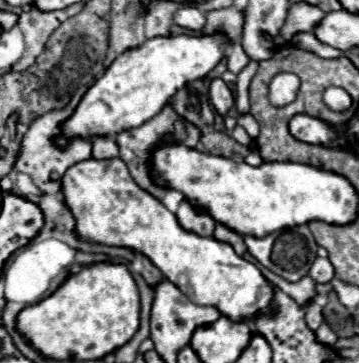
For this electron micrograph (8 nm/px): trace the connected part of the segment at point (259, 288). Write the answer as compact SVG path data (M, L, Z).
M89 158L71 166L61 178L61 192L65 206L75 218L75 234L79 240L129 248L147 256L189 300L201 306L215 306L231 320L247 320L271 310L273 288L259 268L237 256L225 242L185 232L177 224L175 214L135 184L121 158Z

